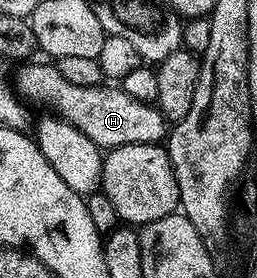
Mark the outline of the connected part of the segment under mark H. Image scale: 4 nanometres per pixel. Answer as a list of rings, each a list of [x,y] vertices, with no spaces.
[[[23,64],[19,70],[19,84],[17,82],[17,90],[20,95],[25,96],[28,94],[29,97],[33,98],[38,95],[41,98],[45,98],[49,103],[55,105],[54,110],[60,117],[66,119],[67,122],[71,122],[81,132],[85,132],[85,136],[89,136],[89,140],[93,140],[93,144],[97,144],[101,148],[110,148],[112,146],[124,146],[125,144],[149,144],[150,142],[159,144],[166,139],[169,133],[169,122],[165,117],[162,110],[159,109],[158,105],[142,102],[141,100],[133,100],[133,96],[129,96],[121,88],[115,88],[115,90],[107,90],[108,88],[98,88],[96,86],[78,86],[77,84],[69,84],[69,80],[65,80],[65,76],[61,76],[58,65],[47,64],[51,66],[27,66],[31,64]]]

